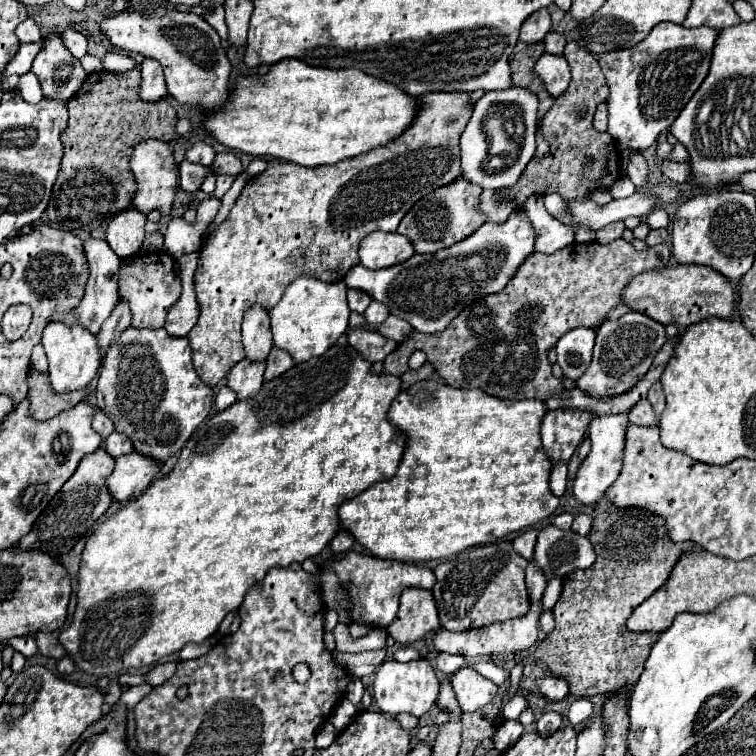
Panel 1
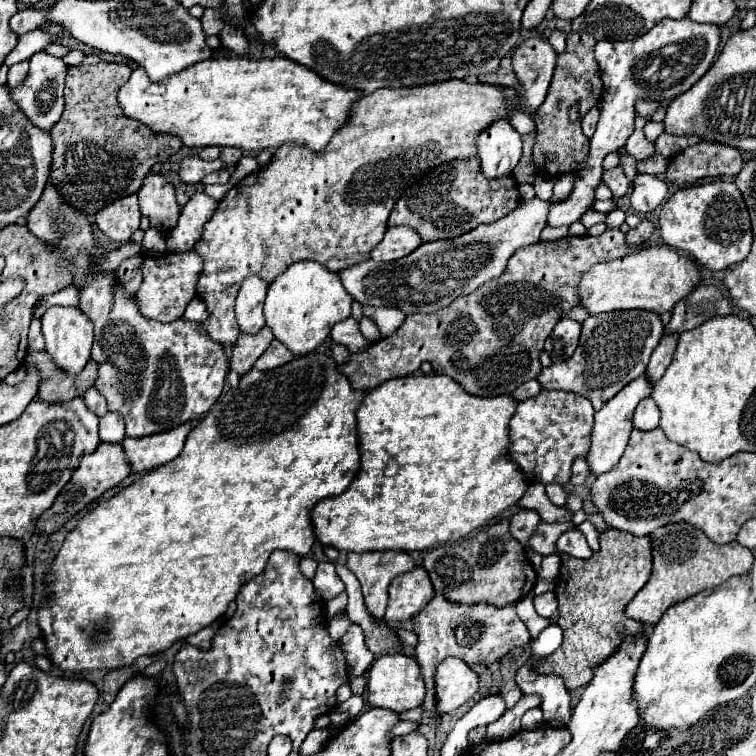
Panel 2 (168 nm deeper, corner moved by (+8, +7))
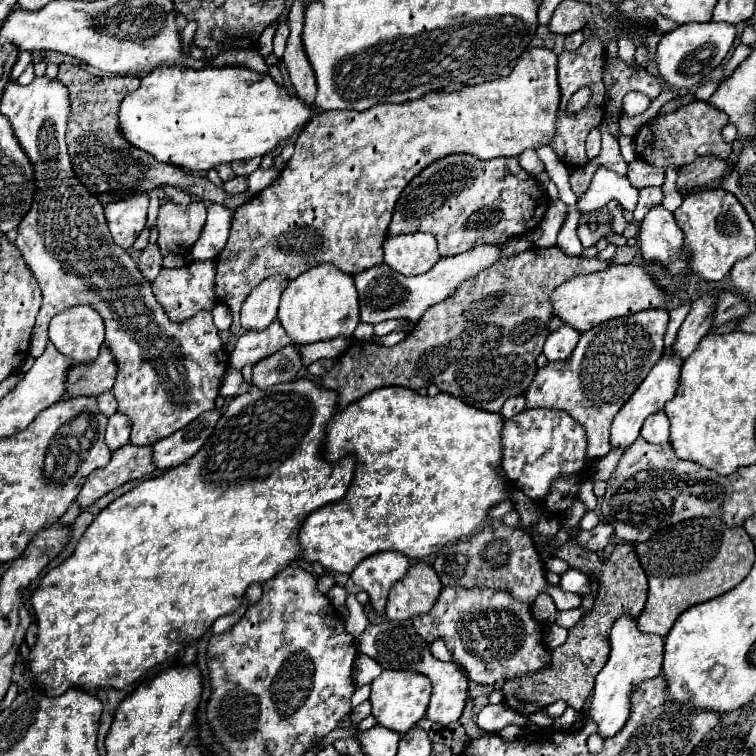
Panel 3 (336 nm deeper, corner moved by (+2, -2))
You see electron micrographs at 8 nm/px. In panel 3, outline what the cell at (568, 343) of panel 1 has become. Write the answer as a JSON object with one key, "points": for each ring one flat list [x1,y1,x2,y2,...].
{"points":[[561,326,555,332,549,334,543,354,547,356,547,360,567,360,575,348,579,340,579,332,575,332,575,328,569,326]]}

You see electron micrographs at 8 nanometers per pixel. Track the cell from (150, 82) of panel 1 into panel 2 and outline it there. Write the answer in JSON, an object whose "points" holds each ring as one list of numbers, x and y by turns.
{"points":[[283,55,273,59,209,59,165,83,149,81,145,69,137,65,131,79,119,89,123,113,139,119,155,133,173,133,189,147,229,145,245,151,293,143,321,153,335,131,349,121,347,115,359,97,359,91,325,83]]}

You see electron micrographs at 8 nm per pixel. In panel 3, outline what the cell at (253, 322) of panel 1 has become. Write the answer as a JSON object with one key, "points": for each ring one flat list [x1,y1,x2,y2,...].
{"points":[[275,274,265,278,255,292,247,296,241,308,241,326,245,330,263,330,277,318,277,306,283,290,287,288,289,278]]}

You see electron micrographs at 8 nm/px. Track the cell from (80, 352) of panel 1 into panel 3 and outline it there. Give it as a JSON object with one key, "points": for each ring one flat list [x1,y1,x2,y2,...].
{"points":[[75,306,59,312,49,324,49,340,73,362,95,360,105,340,101,316,91,306]]}

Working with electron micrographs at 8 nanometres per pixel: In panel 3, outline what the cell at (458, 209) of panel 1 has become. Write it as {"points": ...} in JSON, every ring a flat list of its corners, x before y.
{"points":[[455,154,427,166,399,196,389,234,429,232,439,242,441,256,455,256,481,244,503,244,511,236,539,226,549,208,549,196,539,182,523,172,517,158,479,160]]}

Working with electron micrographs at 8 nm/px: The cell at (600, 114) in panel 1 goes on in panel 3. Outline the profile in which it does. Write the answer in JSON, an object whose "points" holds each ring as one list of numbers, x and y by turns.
{"points":[[593,128,587,138,587,156,595,158,599,154,599,150,601,150,601,134,597,128]]}

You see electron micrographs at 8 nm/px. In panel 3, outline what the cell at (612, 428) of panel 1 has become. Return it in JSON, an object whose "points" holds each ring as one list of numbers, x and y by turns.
{"points":[[663,354,663,360,659,360,659,364,655,364,651,368,651,372,647,374,647,378,641,382,641,386,635,390,635,394,627,400,627,404,619,410,619,414,613,420,611,426,611,444,613,448,629,448,635,438,639,438,639,430,643,426,643,420,655,412,661,412,663,406,675,398,677,392,677,382,679,382,679,368,683,366,683,360,675,360,675,356,667,356]]}

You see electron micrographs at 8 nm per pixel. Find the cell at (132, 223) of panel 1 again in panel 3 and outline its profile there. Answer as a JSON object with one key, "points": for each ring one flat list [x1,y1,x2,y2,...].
{"points":[[149,194,127,196,127,200,111,200,111,204,105,206,105,218,117,246,125,250,133,246,145,226,147,206]]}

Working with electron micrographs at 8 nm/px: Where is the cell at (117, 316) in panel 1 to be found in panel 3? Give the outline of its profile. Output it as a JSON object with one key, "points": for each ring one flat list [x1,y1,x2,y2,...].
{"points":[[147,244,147,248,141,250,141,258,139,258,139,270,143,272,143,276,147,280,155,280,159,270,163,268,161,266,161,252,159,252,159,246,157,244]]}

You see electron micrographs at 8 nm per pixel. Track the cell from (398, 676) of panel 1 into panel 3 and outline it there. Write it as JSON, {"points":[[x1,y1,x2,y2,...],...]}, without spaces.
{"points":[[383,670,371,684,369,702,373,706,373,716,381,726,405,734,425,716,429,696,431,696,431,682,427,680,427,676,409,670]]}

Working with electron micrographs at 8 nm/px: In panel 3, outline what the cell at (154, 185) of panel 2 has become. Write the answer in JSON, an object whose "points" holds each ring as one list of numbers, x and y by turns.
{"points":[[165,202,159,208,157,228,159,228,159,248,161,254,185,254,191,250,195,240,199,238,199,230,203,230,207,216,207,206,203,202,195,202,195,208,183,208,173,202]]}

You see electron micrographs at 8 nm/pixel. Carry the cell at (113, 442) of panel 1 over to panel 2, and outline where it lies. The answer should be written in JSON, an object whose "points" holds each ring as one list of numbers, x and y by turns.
{"points":[[107,413,101,417,99,423,99,437,103,443,121,443,125,437,125,425,121,415,117,413]]}

